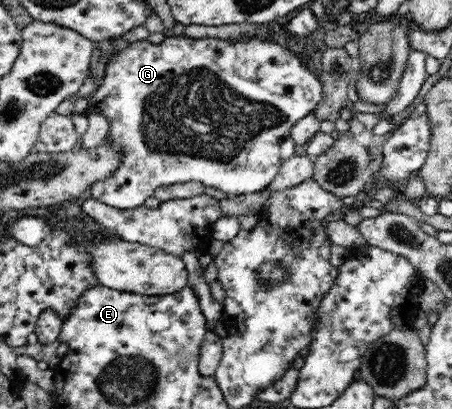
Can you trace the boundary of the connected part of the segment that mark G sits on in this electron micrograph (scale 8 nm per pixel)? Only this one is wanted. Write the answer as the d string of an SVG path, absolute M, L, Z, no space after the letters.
M167 35L160 45L153 45L148 40L130 43L114 61L107 63L103 84L91 96L89 112L101 114L107 118L107 140L115 150L121 152L122 165L117 172L108 179L93 183L88 196L97 201L109 204L117 209L133 209L143 205L147 197L154 195L154 191L161 186L180 184L181 182L197 181L206 186L216 187L229 196L250 194L264 191L271 181L275 180L285 161L289 161L295 154L296 143L290 137L293 124L301 120L308 113L314 112L317 105L323 101L323 85L320 80L308 70L303 55L294 54L287 48L281 47L268 39L248 37L244 41L229 41L223 39L190 39L184 35L175 37Z

